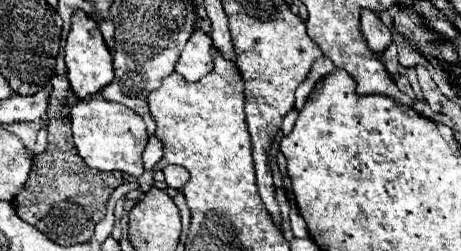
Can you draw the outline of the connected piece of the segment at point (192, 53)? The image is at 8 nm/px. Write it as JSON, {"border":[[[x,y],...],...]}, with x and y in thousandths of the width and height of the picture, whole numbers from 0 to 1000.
{"border":[[[427,116],[414,155],[406,163],[401,195],[393,203],[393,227],[380,259],[380,283],[397,299],[406,323],[432,323],[449,291],[462,283],[462,235],[453,219],[453,195],[462,187],[462,163],[449,131]]]}

